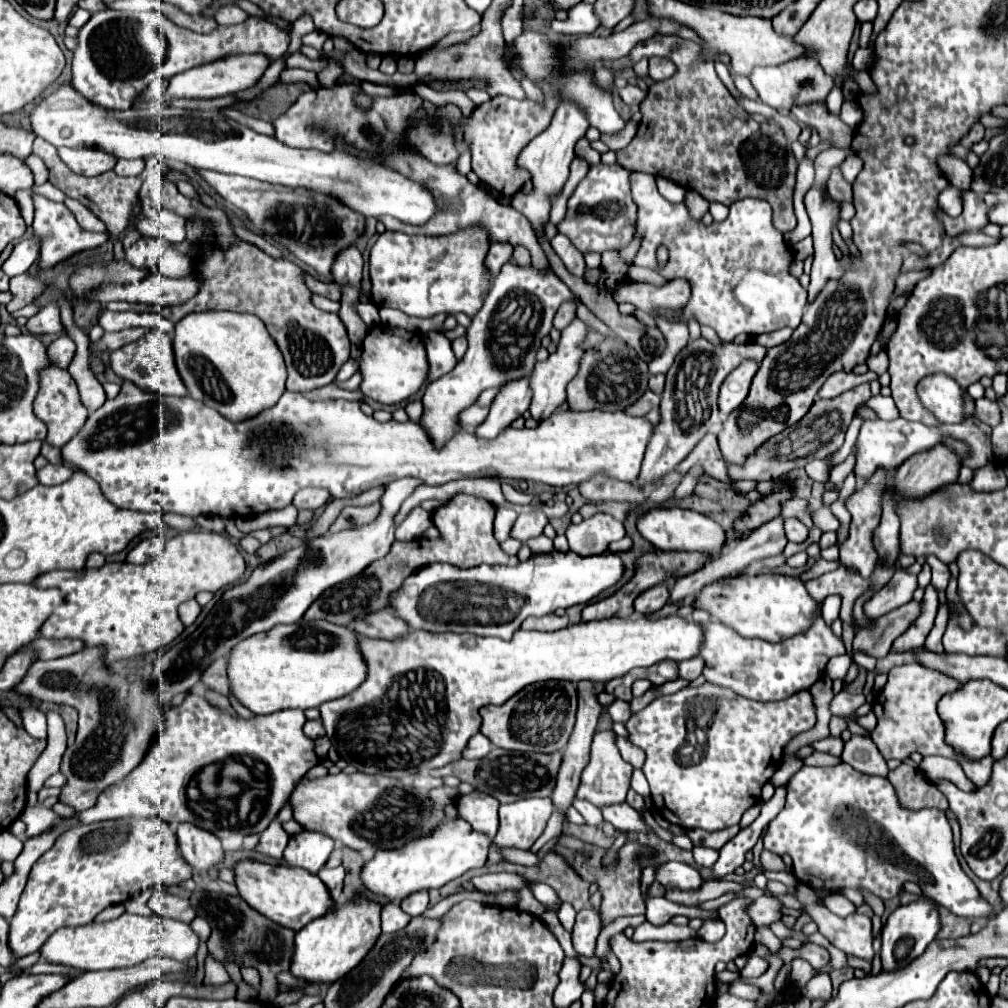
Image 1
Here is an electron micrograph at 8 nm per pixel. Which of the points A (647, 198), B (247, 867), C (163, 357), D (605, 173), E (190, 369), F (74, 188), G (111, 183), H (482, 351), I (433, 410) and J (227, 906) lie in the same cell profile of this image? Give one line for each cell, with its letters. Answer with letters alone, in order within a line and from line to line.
A
B
C
D
E
F G
H I
J

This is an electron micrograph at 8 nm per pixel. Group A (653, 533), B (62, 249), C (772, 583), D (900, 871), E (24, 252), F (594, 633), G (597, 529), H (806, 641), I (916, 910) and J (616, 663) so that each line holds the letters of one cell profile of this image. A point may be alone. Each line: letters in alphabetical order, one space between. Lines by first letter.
A
B
C
D
E
F J
G
H
I

